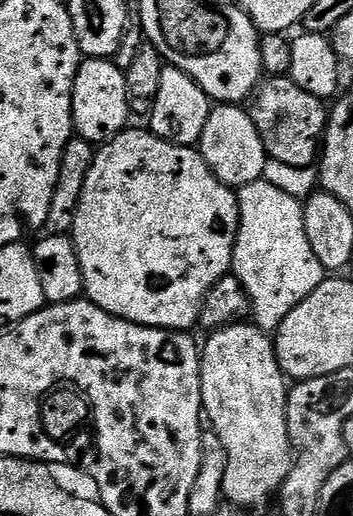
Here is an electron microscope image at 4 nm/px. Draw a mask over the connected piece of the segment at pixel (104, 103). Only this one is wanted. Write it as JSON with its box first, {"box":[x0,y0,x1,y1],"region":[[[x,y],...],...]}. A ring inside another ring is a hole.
{"box":[71,58,132,146],"region":[[[87,58],[80,63],[75,75],[75,85],[71,95],[71,122],[74,131],[93,146],[102,146],[128,127],[127,119],[132,119],[131,103],[127,97],[127,73],[115,65],[114,59],[97,60]]]}

